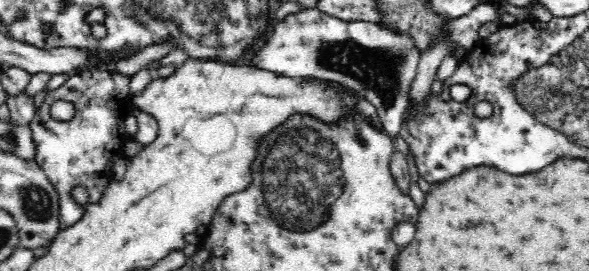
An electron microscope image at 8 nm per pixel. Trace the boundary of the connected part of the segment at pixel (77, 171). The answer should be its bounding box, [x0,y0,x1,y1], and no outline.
[29,63,135,231]

